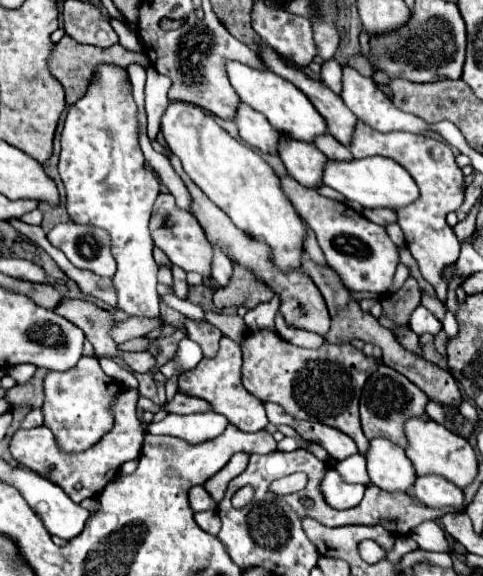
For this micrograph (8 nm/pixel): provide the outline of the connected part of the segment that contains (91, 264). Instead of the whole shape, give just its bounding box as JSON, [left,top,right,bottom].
[49,222,115,276]

